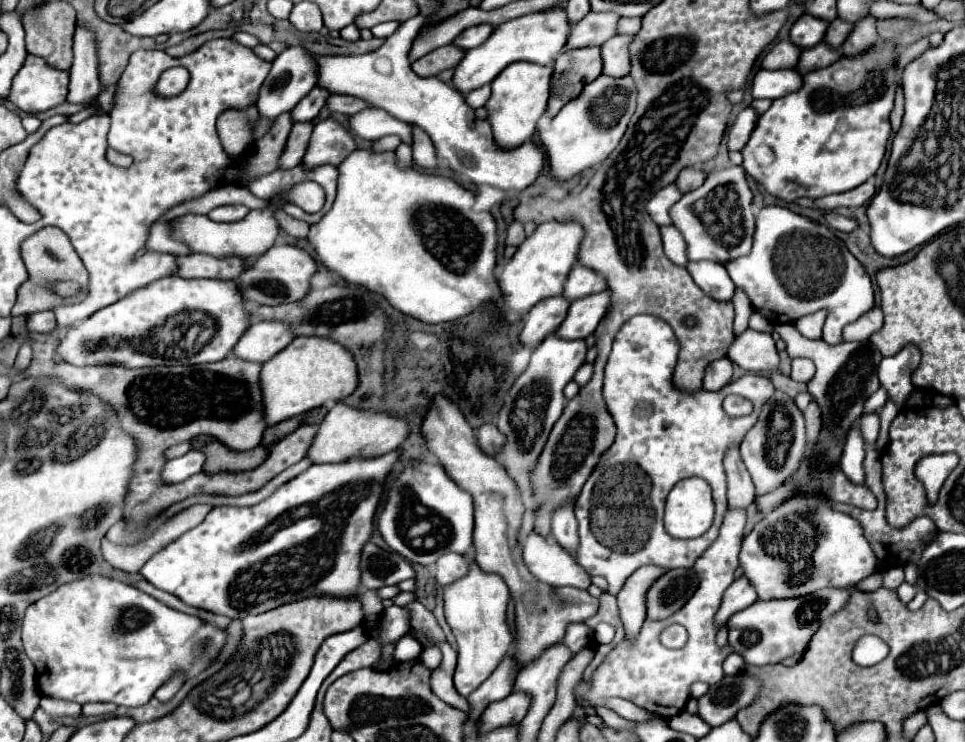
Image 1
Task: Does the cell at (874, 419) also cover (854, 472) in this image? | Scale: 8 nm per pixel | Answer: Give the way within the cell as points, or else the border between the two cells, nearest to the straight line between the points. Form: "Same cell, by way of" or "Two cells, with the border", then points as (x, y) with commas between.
Two cells, with the border (858, 422), (858, 424), (860, 424), (861, 431), (863, 432), (865, 441), (868, 443), (869, 447)

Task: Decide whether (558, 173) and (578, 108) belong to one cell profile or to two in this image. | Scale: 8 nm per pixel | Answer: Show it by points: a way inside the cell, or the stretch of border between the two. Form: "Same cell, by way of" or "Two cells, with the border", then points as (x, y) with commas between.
Same cell, by way of (560, 141)

